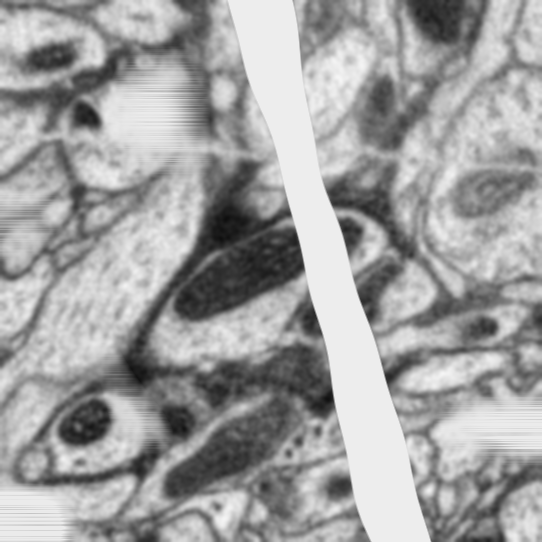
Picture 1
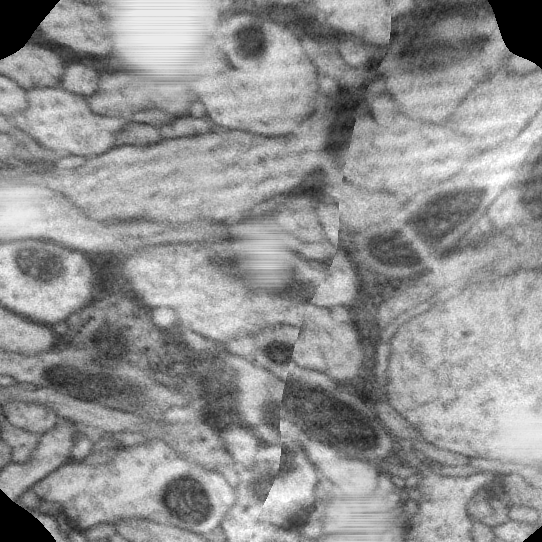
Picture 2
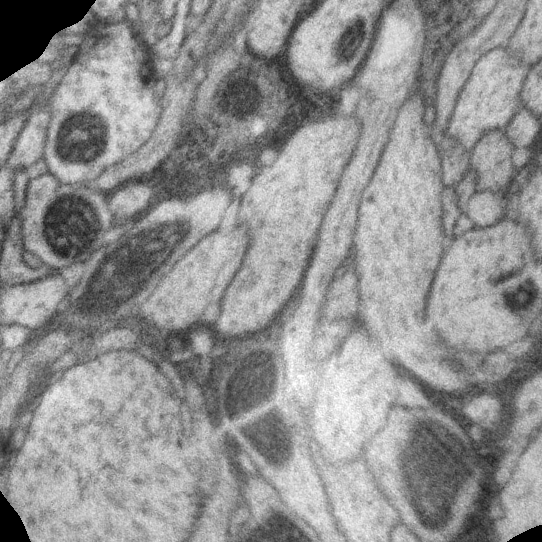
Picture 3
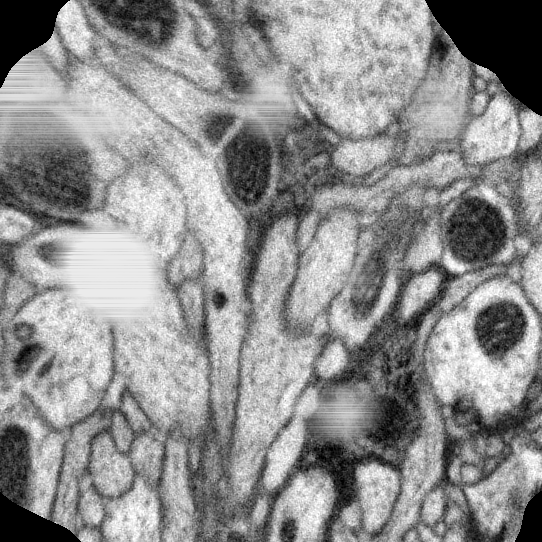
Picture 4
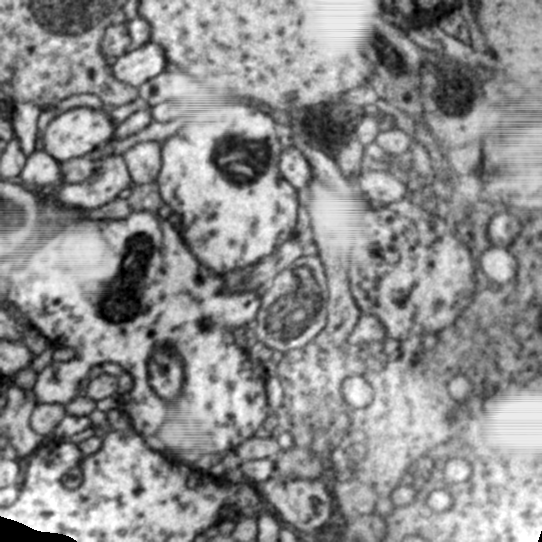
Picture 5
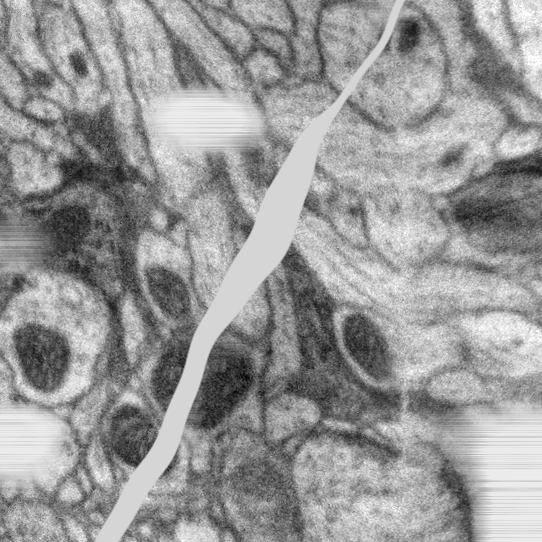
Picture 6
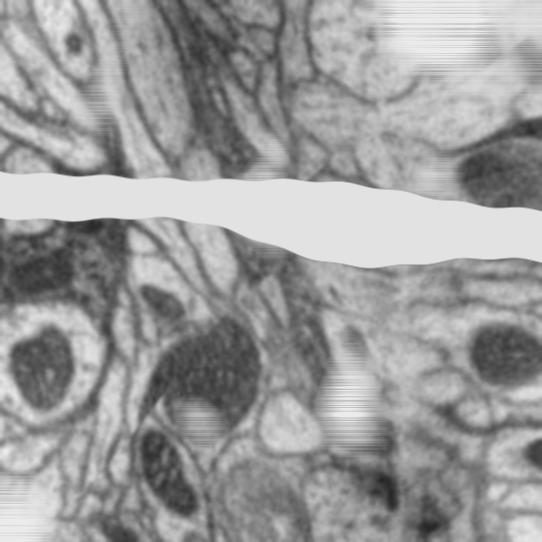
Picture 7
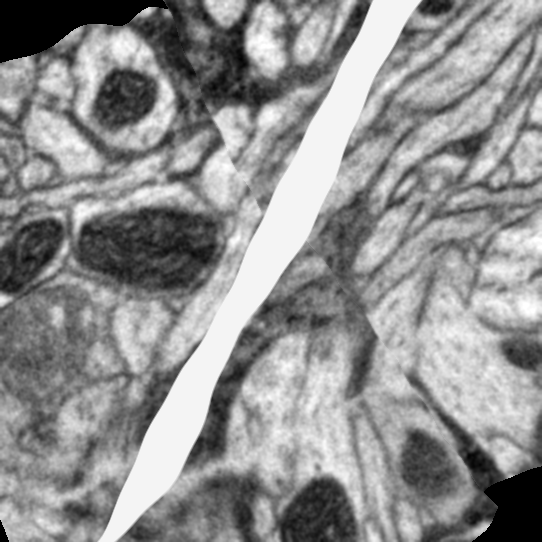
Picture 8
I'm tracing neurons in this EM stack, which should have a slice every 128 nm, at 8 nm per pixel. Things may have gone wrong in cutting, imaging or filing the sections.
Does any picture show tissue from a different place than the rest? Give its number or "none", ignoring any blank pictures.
5

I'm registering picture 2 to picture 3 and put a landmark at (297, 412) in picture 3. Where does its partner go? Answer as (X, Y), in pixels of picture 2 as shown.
(406, 201)

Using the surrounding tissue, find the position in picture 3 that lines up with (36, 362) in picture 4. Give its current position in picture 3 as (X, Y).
(523, 280)

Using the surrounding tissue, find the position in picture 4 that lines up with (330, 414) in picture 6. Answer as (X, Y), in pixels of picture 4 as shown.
(321, 136)

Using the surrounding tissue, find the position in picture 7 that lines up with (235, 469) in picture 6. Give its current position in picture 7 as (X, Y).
(236, 483)

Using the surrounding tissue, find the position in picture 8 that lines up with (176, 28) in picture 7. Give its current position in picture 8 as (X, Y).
(473, 102)

